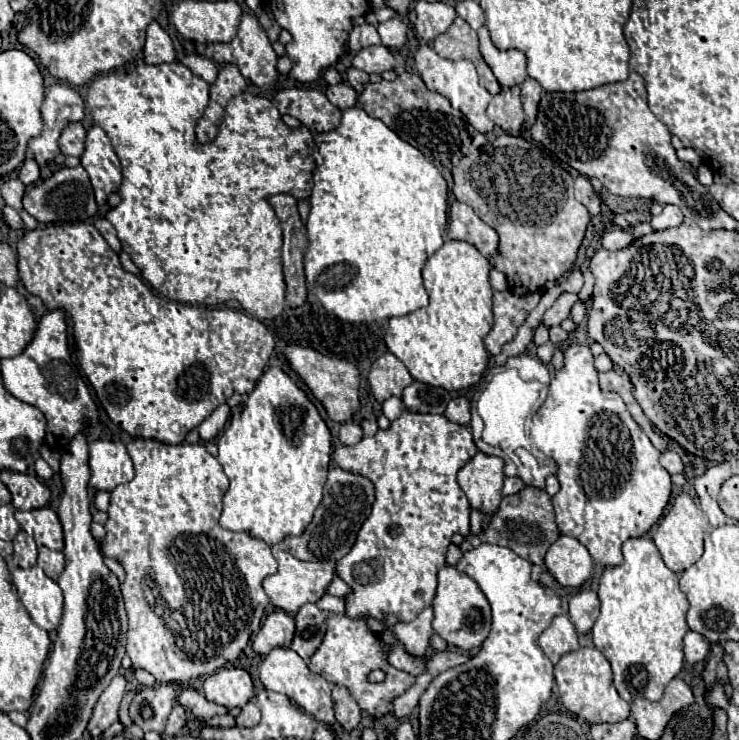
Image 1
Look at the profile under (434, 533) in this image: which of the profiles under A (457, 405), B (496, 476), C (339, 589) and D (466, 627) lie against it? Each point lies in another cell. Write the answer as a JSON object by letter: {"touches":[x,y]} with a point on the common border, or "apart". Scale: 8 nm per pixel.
{"A":{"touches":[453,421]},"B":{"touches":[460,486]},"C":{"touches":[344,583]},"D":{"touches":[436,585]}}

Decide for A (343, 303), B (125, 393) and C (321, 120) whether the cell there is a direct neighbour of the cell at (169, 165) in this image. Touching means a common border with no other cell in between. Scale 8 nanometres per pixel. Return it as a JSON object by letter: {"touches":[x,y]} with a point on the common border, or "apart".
{"A":{"touches":[314,166]},"B":{"touches":[173,300]},"C":{"touches":[275,109]}}

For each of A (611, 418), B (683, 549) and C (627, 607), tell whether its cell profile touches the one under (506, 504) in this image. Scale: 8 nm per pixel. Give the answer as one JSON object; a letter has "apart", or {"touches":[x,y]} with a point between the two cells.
{"A":{"touches":[554,516]},"B":"apart","C":"apart"}

